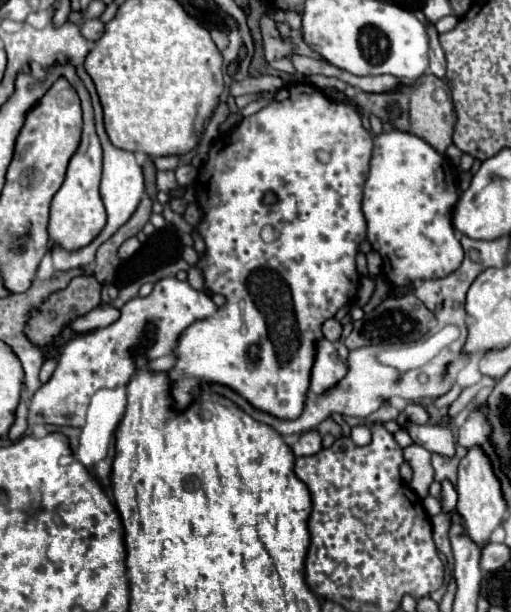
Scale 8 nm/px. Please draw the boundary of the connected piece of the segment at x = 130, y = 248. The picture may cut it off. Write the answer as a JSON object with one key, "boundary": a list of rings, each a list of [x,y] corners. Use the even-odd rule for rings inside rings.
{"boundary":[[[130,237],[128,241],[124,241],[124,243],[122,243],[122,247],[120,247],[118,255],[120,255],[120,259],[122,259],[122,261],[126,261],[126,259],[130,259],[138,249],[140,249],[140,241],[138,241],[136,237]]]}

